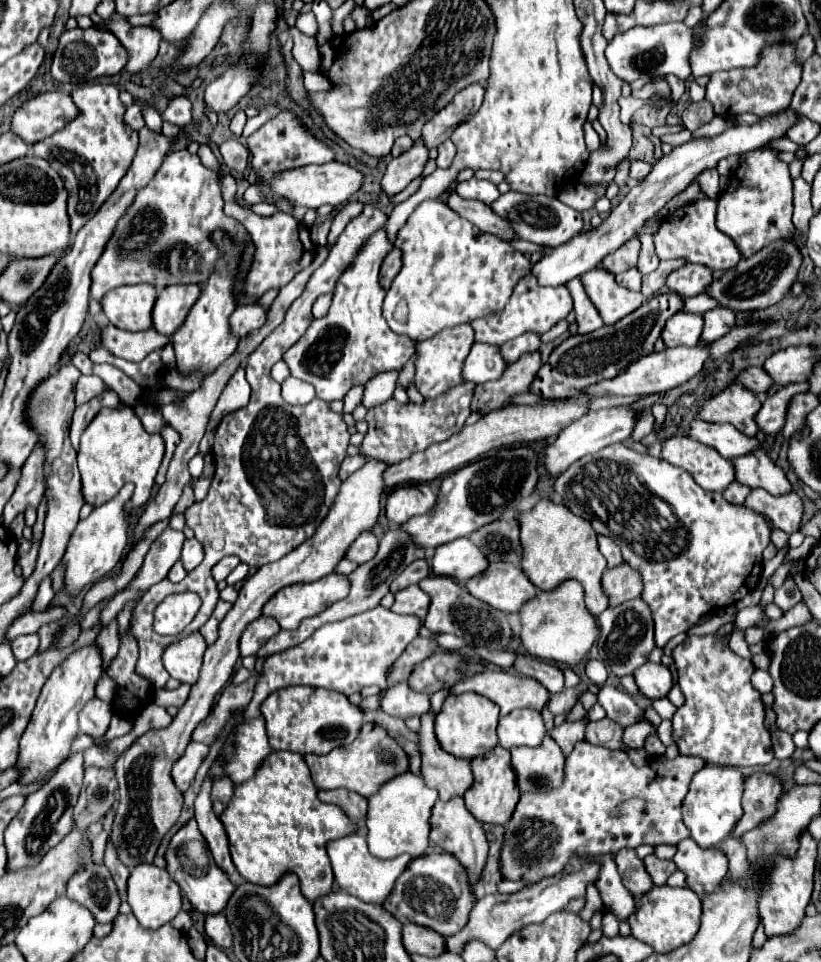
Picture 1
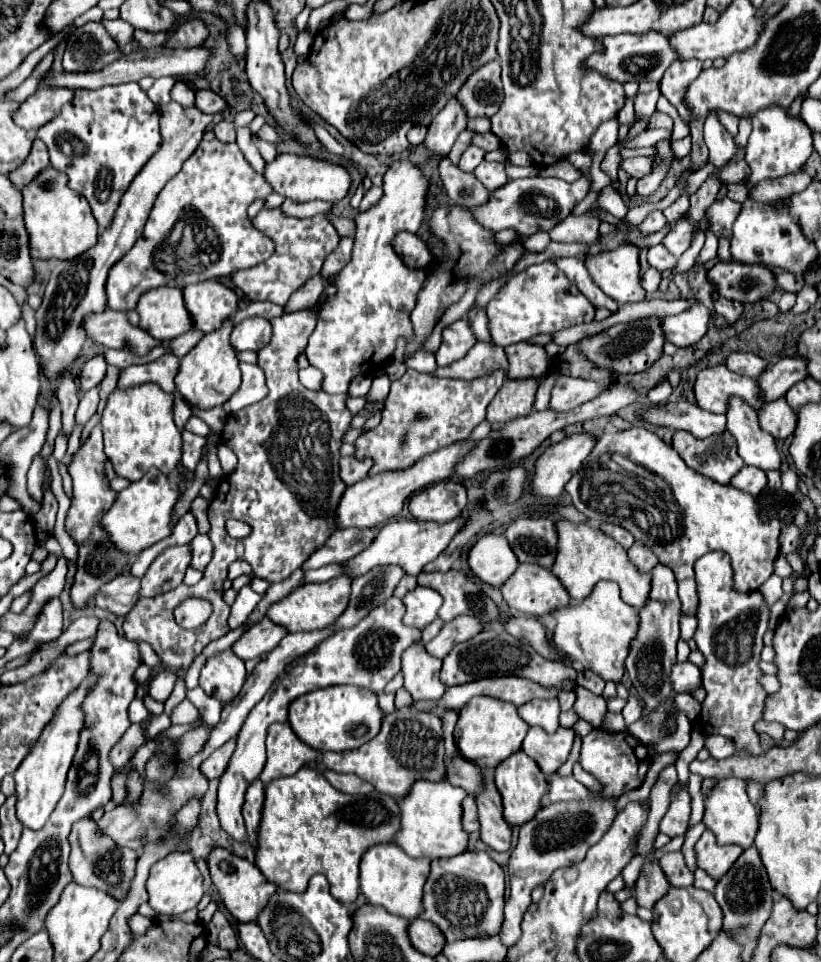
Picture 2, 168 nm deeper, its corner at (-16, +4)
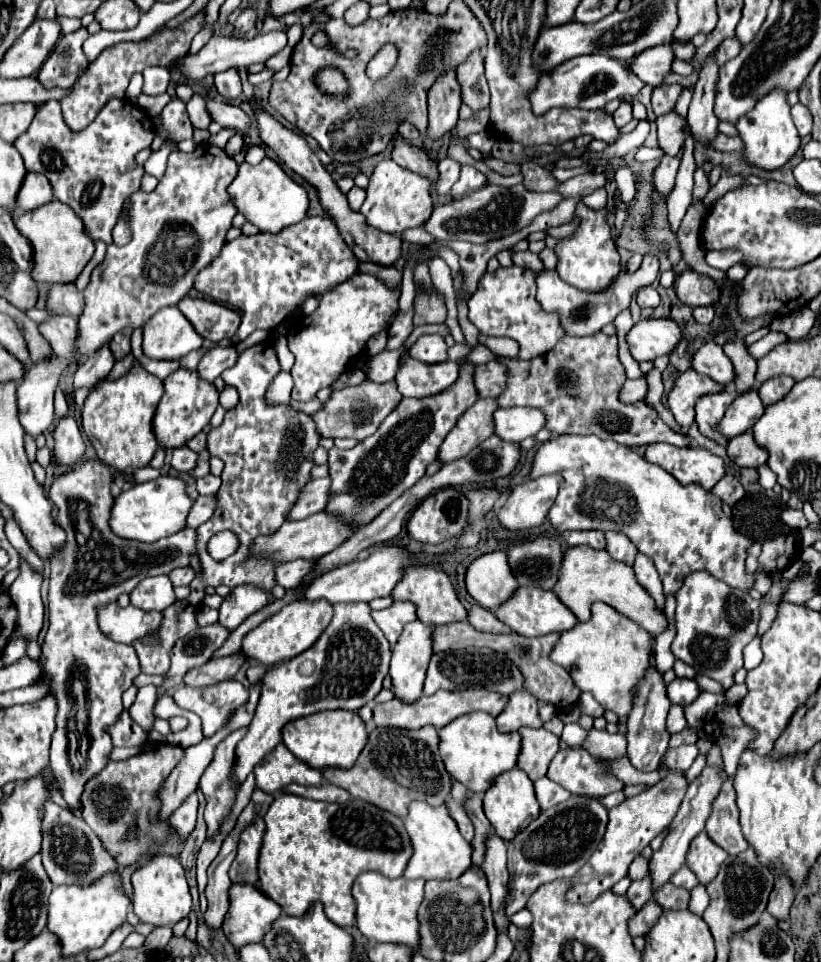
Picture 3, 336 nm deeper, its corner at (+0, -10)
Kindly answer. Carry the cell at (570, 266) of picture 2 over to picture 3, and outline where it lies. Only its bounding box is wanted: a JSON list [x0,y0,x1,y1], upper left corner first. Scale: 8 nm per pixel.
[512,251,544,273]

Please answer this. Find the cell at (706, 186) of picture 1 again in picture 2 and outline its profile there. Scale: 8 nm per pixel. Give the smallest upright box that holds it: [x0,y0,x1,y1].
[704,113,736,169]

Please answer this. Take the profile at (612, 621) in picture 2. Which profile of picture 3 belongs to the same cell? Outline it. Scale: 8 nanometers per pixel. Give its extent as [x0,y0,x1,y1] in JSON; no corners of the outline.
[550,603,654,717]

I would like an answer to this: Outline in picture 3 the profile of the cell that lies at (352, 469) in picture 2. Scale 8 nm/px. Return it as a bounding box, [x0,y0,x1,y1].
[286,477,328,521]

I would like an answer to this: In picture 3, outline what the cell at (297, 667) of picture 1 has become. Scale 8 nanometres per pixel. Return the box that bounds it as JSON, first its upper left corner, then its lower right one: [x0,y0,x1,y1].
[234,603,390,783]

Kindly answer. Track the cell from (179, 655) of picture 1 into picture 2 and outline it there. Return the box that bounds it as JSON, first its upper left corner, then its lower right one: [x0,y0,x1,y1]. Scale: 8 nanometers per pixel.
[200,647,244,701]

